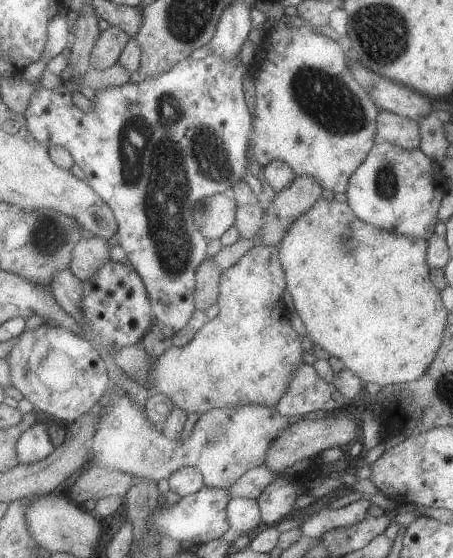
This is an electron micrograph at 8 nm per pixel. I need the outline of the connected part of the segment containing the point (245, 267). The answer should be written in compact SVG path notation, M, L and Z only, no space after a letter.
M255 246L233 267L221 270L217 301L219 313L195 333L195 337L187 346L171 346L157 359L151 359L142 343L129 345L115 349L112 353L113 360L129 378L143 385L151 393L163 393L174 406L183 409L187 414L202 415L211 409L228 406L267 405L273 408L287 393L295 369L305 364L305 349L287 317L287 308L283 303L282 295L285 289L286 276L280 263L279 246Z

